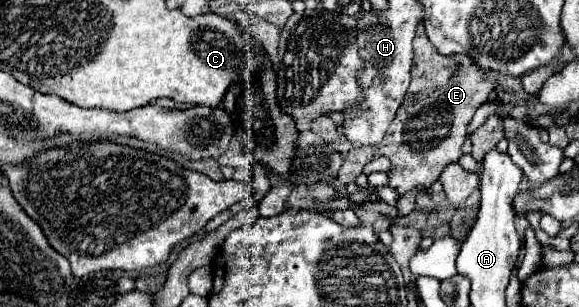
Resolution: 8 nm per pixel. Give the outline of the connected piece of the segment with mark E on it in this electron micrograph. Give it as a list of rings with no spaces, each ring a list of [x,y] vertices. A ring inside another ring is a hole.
[[[419,34],[413,42],[413,68],[411,68],[411,86],[405,94],[401,108],[397,110],[395,120],[389,126],[385,138],[375,146],[355,146],[343,134],[337,132],[337,126],[327,118],[317,118],[311,122],[311,130],[327,140],[333,150],[341,152],[343,168],[337,174],[339,182],[355,182],[363,166],[373,158],[387,156],[391,162],[389,186],[399,194],[409,192],[415,186],[429,188],[439,180],[441,172],[459,160],[461,144],[467,138],[467,124],[471,122],[475,110],[489,98],[495,78],[485,76],[467,54],[443,56],[429,42],[425,34]]]

